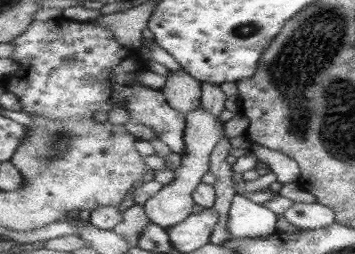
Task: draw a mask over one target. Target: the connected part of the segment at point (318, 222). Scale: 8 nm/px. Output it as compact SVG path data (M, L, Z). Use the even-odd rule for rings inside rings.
M297 203L285 214L285 217L301 229L323 229L338 222L337 214L321 203Z

